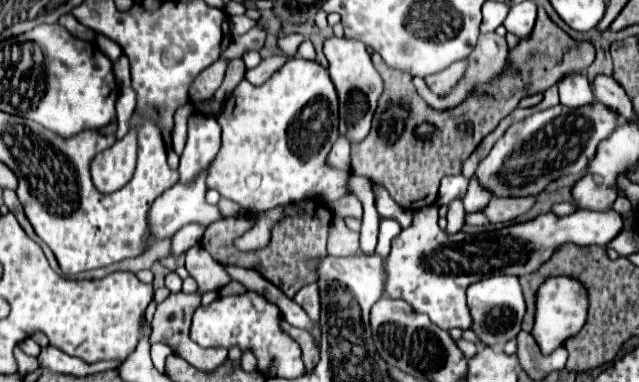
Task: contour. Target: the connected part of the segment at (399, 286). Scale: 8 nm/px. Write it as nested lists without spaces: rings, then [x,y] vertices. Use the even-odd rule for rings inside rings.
[[[438,205],[422,207],[414,211],[412,227],[404,229],[392,241],[390,257],[386,259],[386,295],[408,301],[414,311],[430,317],[440,329],[470,329],[472,317],[466,307],[464,291],[474,281],[492,275],[528,275],[538,271],[542,263],[550,261],[552,255],[566,243],[578,247],[608,245],[622,227],[622,219],[616,211],[588,211],[578,209],[572,215],[558,217],[554,213],[538,215],[534,221],[504,227],[500,231],[488,231],[478,235],[446,235],[438,225]]]

